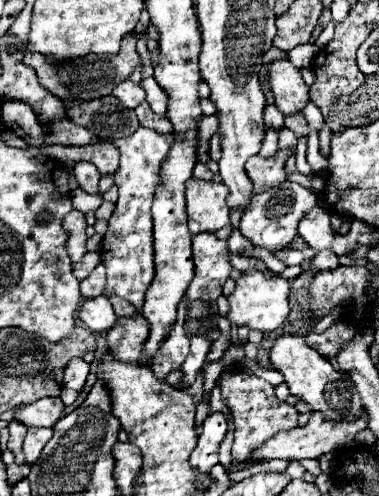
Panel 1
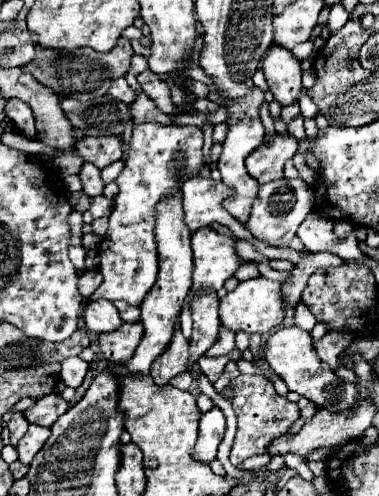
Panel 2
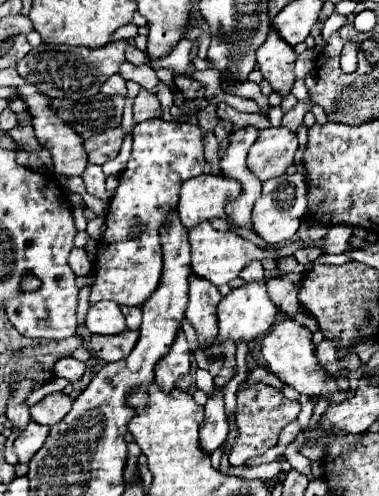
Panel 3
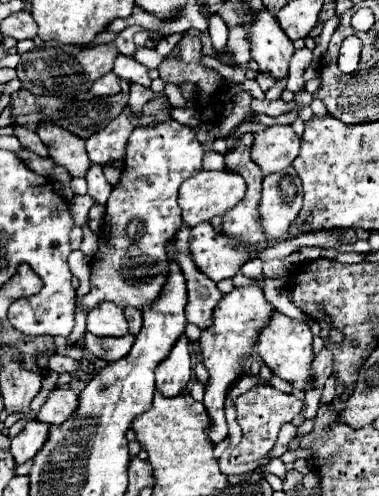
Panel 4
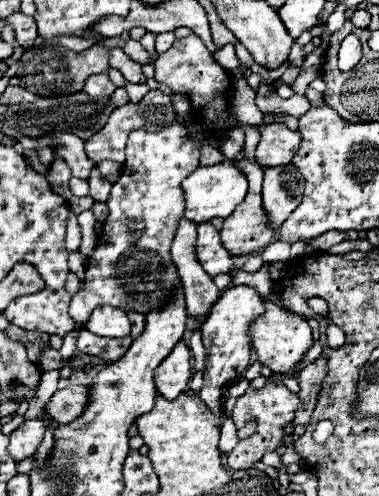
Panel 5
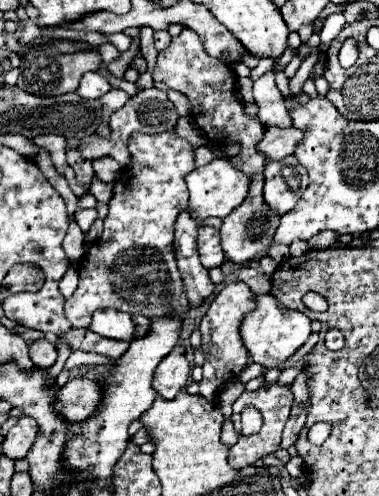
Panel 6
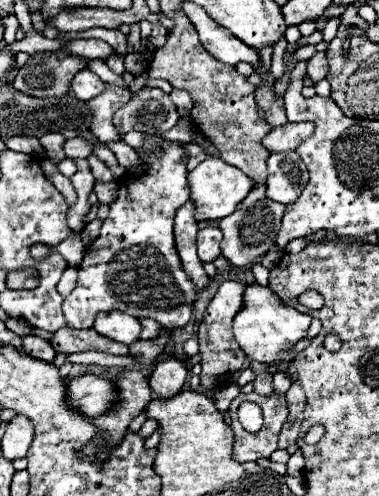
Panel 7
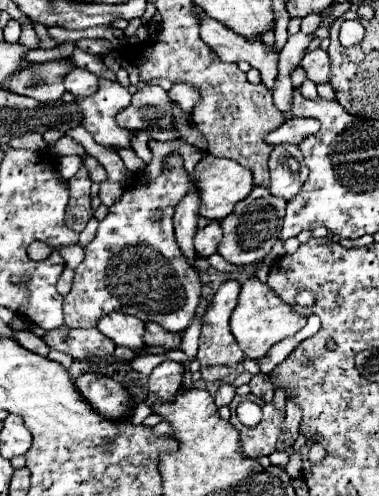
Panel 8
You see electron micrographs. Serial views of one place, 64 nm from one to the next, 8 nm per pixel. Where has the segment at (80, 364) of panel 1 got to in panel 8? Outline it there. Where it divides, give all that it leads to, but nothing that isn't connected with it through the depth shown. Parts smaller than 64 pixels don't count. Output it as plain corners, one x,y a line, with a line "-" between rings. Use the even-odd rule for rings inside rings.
14,330
14,332
16,332
16,342
18,342
20,346
24,346
26,350
36,352
36,354
40,354
40,356
46,356
46,354
50,352
50,348
48,348
36,334
32,334
30,330

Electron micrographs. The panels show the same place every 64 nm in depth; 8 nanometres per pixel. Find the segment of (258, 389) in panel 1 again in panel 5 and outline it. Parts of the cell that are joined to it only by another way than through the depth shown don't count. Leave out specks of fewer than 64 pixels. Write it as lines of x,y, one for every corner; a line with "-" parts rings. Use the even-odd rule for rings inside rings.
282,382
280,384
266,384
262,386
260,390
252,390
248,388
238,400
236,400
236,406
234,406
234,412
232,412
232,420
236,426
244,426
246,420
254,418
258,422
258,428
256,432
246,438
246,440
240,440
236,444
236,448
228,454
228,466
232,470
240,470
240,468
250,468
252,464
256,464
264,454
272,452
272,450
278,450
280,442
282,442
282,436
284,436
284,426
288,422
292,422
294,418
294,410
298,408
298,396
294,392
290,392

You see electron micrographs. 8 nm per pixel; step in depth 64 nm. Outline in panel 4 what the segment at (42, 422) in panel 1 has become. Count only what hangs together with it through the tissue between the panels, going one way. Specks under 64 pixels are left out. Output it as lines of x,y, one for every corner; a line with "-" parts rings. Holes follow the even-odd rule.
56,388
40,408
38,420
60,426
64,420
68,420
68,416
72,416
72,412
76,412
78,402
80,396
74,388

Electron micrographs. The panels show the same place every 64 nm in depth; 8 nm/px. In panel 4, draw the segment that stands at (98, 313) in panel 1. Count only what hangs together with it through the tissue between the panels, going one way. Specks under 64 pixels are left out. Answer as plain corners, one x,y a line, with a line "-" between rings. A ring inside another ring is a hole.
102,302
88,312
88,332
96,336
124,336
128,334
128,322
124,310
112,302

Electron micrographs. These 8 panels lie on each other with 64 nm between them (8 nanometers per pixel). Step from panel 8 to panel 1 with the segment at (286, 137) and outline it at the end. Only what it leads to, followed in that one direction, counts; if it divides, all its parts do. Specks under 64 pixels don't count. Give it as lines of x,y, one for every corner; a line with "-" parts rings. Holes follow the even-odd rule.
278,148
276,154
270,156
270,158
262,158
260,154
248,158
246,174
254,182
254,194
264,192
264,190
286,180
284,162
288,160
290,154
292,154
292,148

